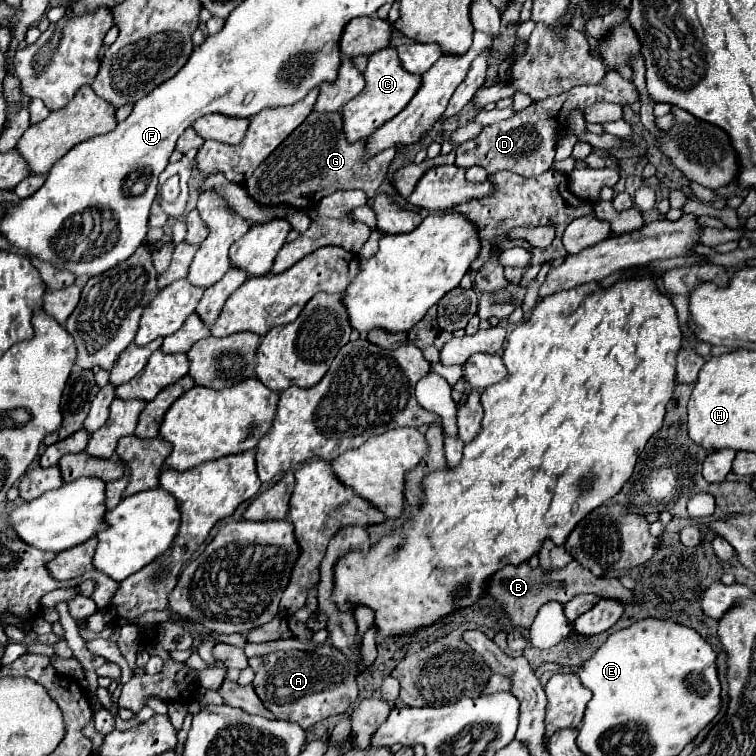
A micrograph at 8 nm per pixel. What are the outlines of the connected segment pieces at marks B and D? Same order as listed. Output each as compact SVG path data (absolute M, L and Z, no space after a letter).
M571 561L565 569L559 569L559 571L553 571L553 573L543 573L539 567L531 569L529 563L521 563L517 567L507 565L505 569L501 569L491 579L487 593L489 593L489 597L493 597L499 603L503 603L503 607L505 607L507 615L511 617L511 621L515 625L521 625L521 627L529 627L533 623L539 607L545 605L547 601L567 603L579 593L593 593L593 595L597 595L601 599L621 601L623 605L631 605L633 599L635 599L635 593L625 589L619 583L619 579L615 579L615 577L595 577L589 569L585 569L577 561Z
M607 71L599 85L581 85L581 87L569 89L567 93L561 93L557 97L547 97L543 101L535 101L527 109L515 113L515 117L511 117L511 119L487 125L475 139L469 139L455 149L455 153L457 153L455 165L461 169L479 165L487 173L497 173L497 171L507 169L521 177L535 177L535 175L551 169L553 157L555 157L555 135L557 135L557 131L561 131L567 125L571 109L575 109L575 107L585 109L585 107L593 105L595 101L631 105L637 99L639 99L639 93L631 81L623 79L615 71Z

